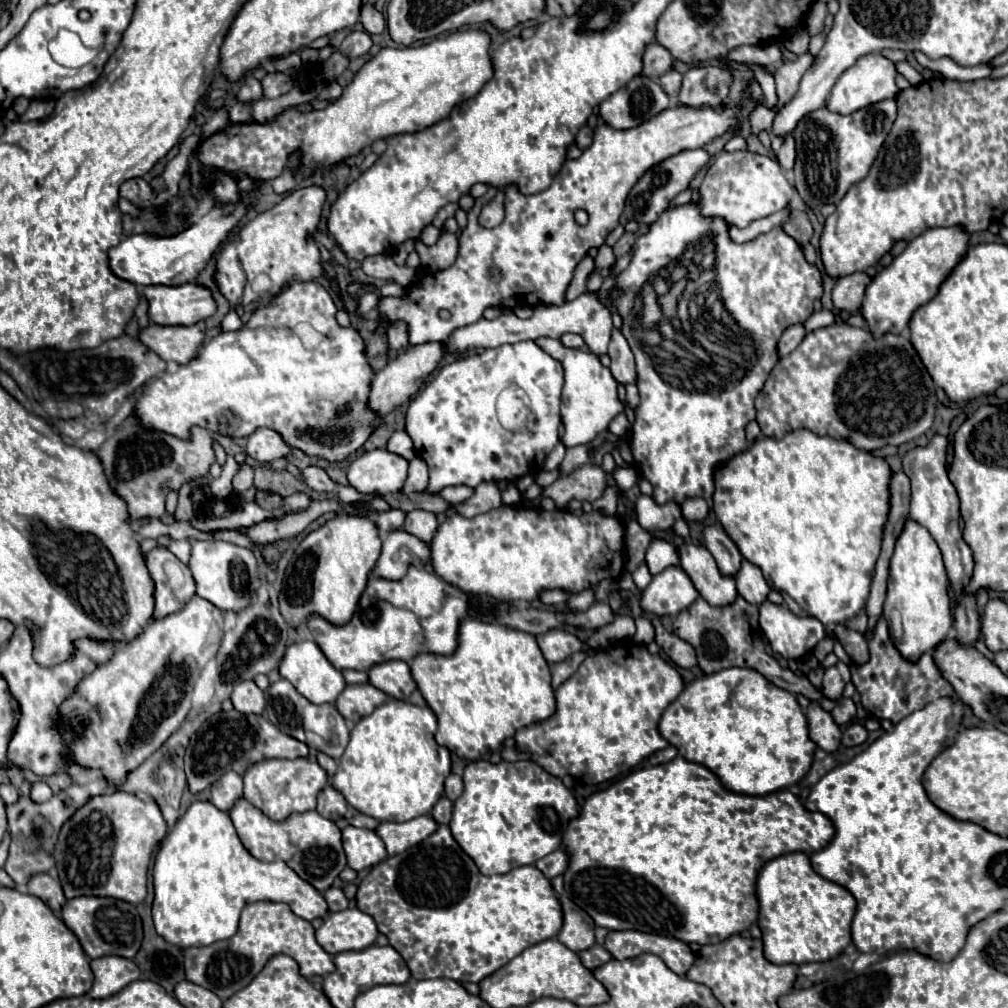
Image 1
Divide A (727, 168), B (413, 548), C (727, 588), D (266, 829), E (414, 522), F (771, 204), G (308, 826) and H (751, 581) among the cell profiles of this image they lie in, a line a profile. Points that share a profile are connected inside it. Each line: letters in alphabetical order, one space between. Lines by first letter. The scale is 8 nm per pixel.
A F
B
C
D G
E
H

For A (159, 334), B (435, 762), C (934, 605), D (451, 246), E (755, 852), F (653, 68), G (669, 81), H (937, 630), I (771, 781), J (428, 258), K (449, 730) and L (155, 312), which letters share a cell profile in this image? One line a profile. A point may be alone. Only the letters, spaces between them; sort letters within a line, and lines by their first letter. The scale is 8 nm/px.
A
B
C H
D J
E
F
G
I
K
L

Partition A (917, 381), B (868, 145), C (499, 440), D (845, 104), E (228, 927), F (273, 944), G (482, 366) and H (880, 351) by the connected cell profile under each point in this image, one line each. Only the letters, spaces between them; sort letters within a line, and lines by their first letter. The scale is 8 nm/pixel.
A H
B
C G
D
E
F

